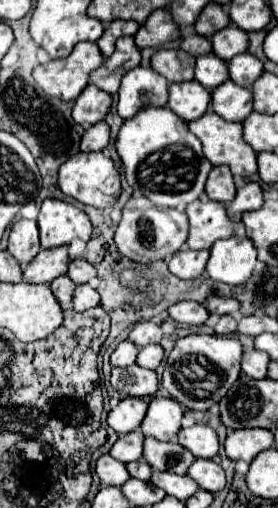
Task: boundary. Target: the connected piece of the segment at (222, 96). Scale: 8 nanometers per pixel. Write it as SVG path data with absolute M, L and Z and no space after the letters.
M231 80L211 92L211 106L213 112L231 122L243 122L253 112L251 92L247 88L235 86Z

